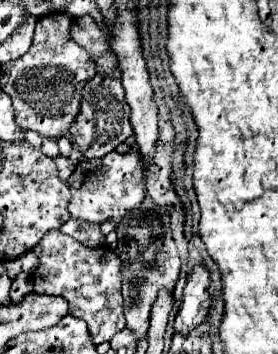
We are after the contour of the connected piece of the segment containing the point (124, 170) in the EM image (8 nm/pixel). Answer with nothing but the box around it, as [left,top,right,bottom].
[69,150,145,224]

